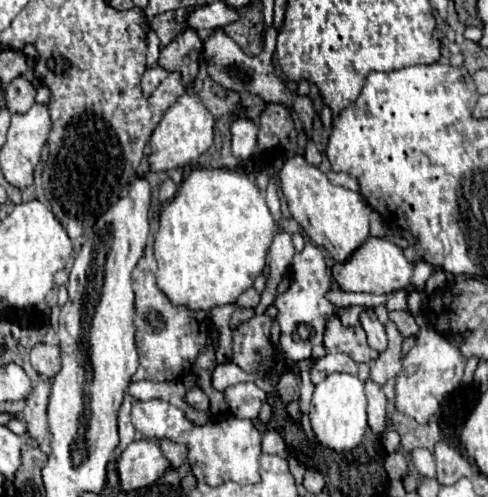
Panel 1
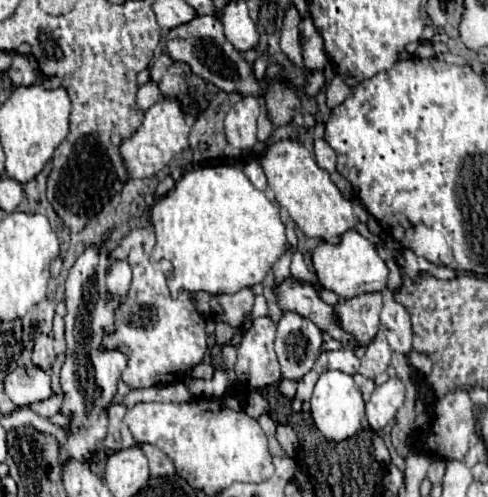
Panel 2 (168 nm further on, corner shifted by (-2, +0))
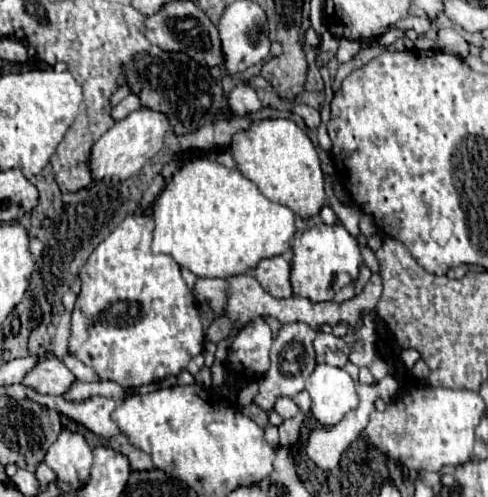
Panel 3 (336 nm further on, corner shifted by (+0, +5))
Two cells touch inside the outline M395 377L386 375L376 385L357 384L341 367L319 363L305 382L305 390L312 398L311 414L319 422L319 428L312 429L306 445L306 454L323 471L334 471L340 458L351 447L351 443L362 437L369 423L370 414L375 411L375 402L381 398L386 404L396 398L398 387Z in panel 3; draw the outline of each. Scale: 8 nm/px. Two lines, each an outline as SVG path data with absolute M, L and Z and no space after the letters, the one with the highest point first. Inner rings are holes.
M319 363L305 382L312 398L311 414L320 425L336 425L348 412L356 409L357 382L341 367Z
M386 375L376 385L357 384L358 405L356 409L348 412L336 425L320 425L319 428L312 429L312 432L310 432L305 449L310 460L323 471L334 471L339 466L340 458L344 456L344 452L351 447L351 443L362 437L362 432L369 423L370 414L375 411L376 400L381 398L387 404L398 395L398 387L394 387L394 378L392 375Z

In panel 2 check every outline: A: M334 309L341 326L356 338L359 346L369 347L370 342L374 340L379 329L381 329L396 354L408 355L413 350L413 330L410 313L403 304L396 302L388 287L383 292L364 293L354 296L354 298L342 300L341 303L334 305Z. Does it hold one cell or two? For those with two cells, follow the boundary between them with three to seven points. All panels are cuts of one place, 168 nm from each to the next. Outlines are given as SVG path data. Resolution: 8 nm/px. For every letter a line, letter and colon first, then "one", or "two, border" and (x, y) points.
A: two, border (381, 292), (382, 306), (379, 313), (381, 328)

